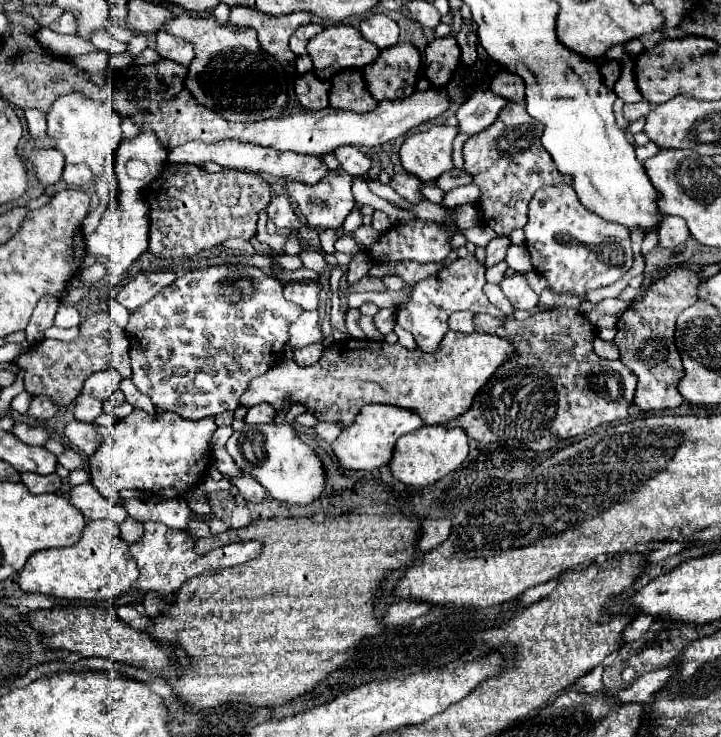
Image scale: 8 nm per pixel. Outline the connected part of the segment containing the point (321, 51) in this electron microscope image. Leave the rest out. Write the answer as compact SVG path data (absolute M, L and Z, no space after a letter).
M328 26L308 42L308 54L314 62L314 72L320 78L330 78L340 70L360 70L372 64L380 48L370 44L352 26Z

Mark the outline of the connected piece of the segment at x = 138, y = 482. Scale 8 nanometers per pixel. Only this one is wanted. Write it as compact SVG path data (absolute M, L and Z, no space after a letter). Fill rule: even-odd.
M134 410L130 416L116 422L114 434L110 436L110 440L106 440L106 444L102 444L102 448L98 448L98 452L94 456L90 456L88 464L90 464L92 484L98 490L104 490L104 488L112 488L112 490L138 488L138 490L156 494L164 500L178 498L182 492L186 492L188 488L198 484L204 478L204 472L208 472L208 466L212 462L210 438L212 438L214 430L216 430L214 418L202 418L202 420L194 422L194 420L180 418L174 412L158 410L154 414L148 414L144 410Z

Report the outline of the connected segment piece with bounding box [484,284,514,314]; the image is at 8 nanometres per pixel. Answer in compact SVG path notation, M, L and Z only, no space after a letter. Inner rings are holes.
M486 284L486 286L484 286L484 294L486 294L488 300L490 300L496 308L500 308L504 314L512 314L512 312L514 312L514 306L506 300L506 296L502 294L502 290L500 290L498 284Z

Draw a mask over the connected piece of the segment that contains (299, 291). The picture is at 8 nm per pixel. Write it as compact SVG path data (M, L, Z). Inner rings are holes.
M298 280L284 286L284 298L302 306L304 310L318 308L318 292L320 292L318 280Z

